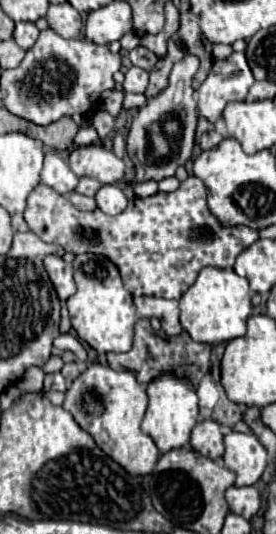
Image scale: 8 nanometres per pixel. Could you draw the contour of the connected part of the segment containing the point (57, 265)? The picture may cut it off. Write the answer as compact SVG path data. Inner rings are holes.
M48 255L44 259L44 265L48 269L50 281L54 283L54 289L58 293L60 301L66 301L68 297L72 297L76 293L76 283L74 283L72 267L62 257L56 257L56 255Z

